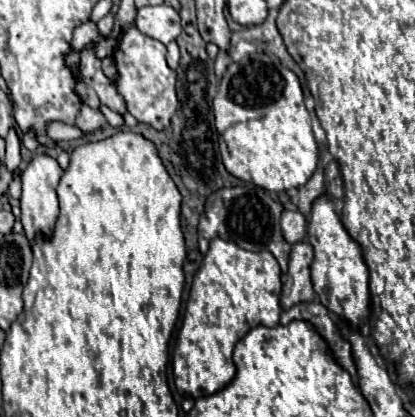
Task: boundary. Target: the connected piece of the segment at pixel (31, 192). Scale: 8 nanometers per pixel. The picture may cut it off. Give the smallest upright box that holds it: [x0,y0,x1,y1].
[20,153,62,241]

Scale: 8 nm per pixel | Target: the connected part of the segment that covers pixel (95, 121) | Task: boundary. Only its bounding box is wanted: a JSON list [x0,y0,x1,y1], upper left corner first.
[76,105,106,131]

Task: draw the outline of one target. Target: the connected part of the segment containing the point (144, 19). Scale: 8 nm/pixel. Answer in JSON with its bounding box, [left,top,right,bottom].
[136,5,182,45]

